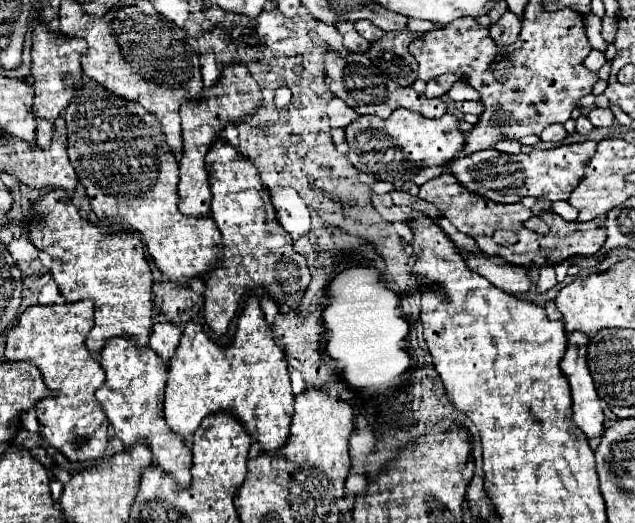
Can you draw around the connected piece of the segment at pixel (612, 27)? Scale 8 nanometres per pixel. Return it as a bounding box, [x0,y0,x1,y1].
[601,16,617,44]

